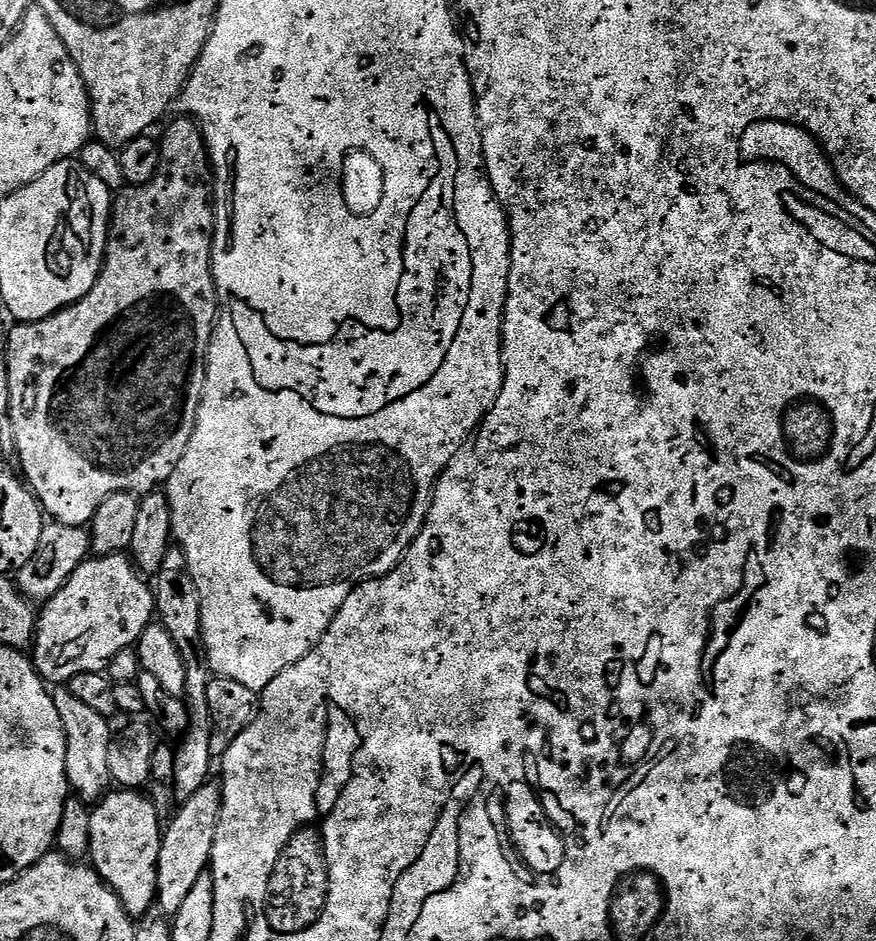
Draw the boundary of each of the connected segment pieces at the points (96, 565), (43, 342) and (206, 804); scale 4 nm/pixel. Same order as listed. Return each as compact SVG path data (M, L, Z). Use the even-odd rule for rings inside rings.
M127 555L96 556L84 561L78 570L39 609L36 624L36 638L30 649L30 659L36 665L40 679L52 686L67 685L83 672L104 672L108 664L122 650L131 648L140 642L140 636L153 623L156 616L156 594L151 583L144 580L139 568Z
M183 118L184 120L176 120L164 132L164 137L159 137L160 145L160 165L158 166L158 174L154 174L154 178L145 184L134 184L125 187L123 191L115 197L112 205L112 219L108 230L108 251L104 254L104 266L100 269L100 277L96 280L96 284L91 290L85 294L84 299L72 304L68 308L56 312L52 316L47 316L41 320L30 320L27 322L16 322L11 325L6 347L8 349L8 377L10 378L11 394L12 394L12 428L14 431L14 446L20 450L20 462L24 466L23 475L25 476L27 485L36 493L36 498L40 502L40 507L55 523L65 524L66 526L78 526L83 528L91 525L94 514L98 510L98 506L102 506L102 502L106 502L106 498L110 498L110 494L118 494L119 492L134 492L137 494L147 494L155 492L161 486L167 485L168 479L174 474L174 470L178 466L178 462L182 462L182 458L186 454L186 446L190 446L190 438L196 429L196 419L198 418L198 410L200 403L204 397L204 383L208 377L208 351L212 345L212 333L216 331L216 322L218 319L218 297L216 295L216 283L214 282L214 274L212 273L212 250L214 241L217 239L216 233L216 192L212 189L214 185L214 169L212 166L212 158L208 155L208 144L204 141L204 132L200 129L199 124L191 118Z
M215 782L203 784L188 801L179 805L178 811L171 817L172 825L163 829L164 841L158 858L156 904L169 918L182 910L182 902L186 902L190 890L194 890L194 882L198 882L198 878L202 878L202 874L209 871L216 841L216 827L220 821L221 803L221 785L216 785Z

